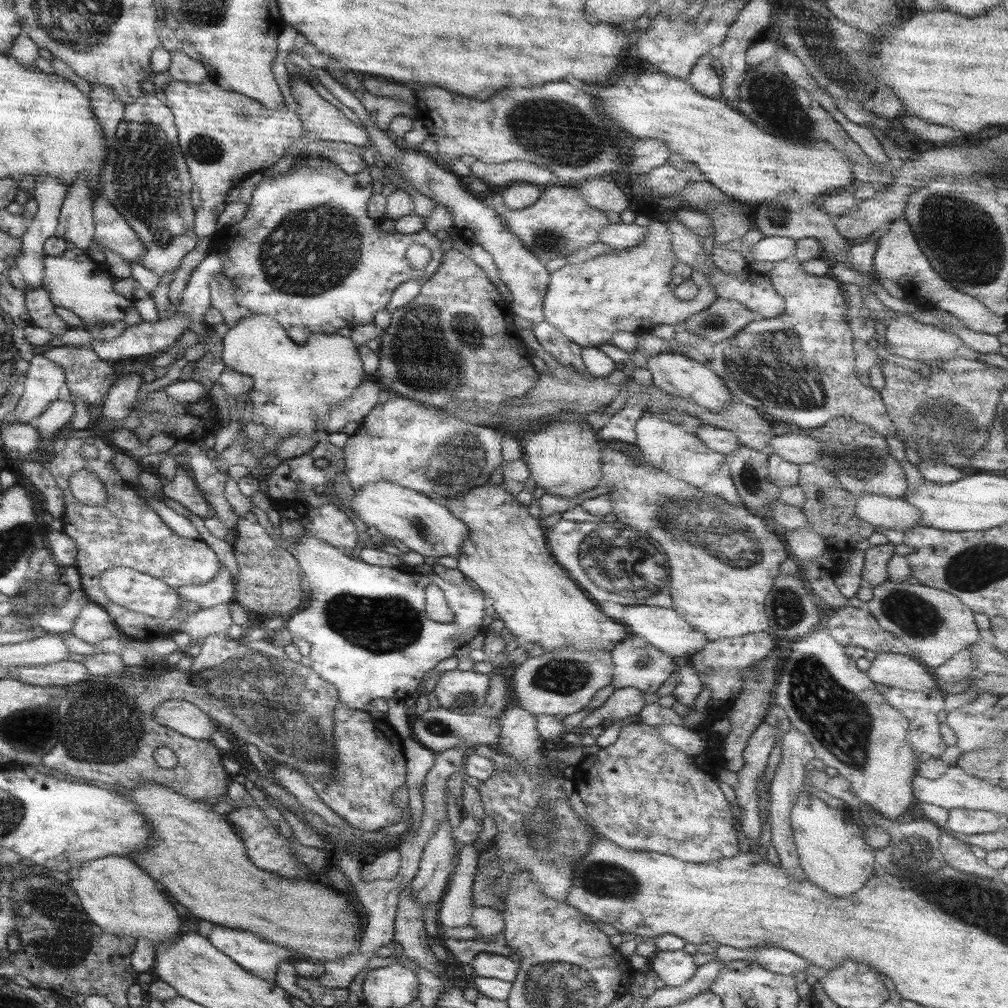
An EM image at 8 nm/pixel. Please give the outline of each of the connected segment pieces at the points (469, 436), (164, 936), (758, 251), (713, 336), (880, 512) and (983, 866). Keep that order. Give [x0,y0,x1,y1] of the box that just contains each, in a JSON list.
[[343,394,503,504],[68,858,184,947],[747,236,796,262],[674,297,756,345],[856,494,922,533],[939,831,998,878]]

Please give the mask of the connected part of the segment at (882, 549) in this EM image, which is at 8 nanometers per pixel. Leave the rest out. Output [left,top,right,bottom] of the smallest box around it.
[861,543,895,586]

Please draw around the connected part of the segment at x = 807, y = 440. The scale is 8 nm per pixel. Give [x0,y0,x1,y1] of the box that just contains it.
[769,433,821,465]

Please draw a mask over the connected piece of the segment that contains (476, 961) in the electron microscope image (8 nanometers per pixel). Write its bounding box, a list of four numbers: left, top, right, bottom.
[470,952,519,983]

